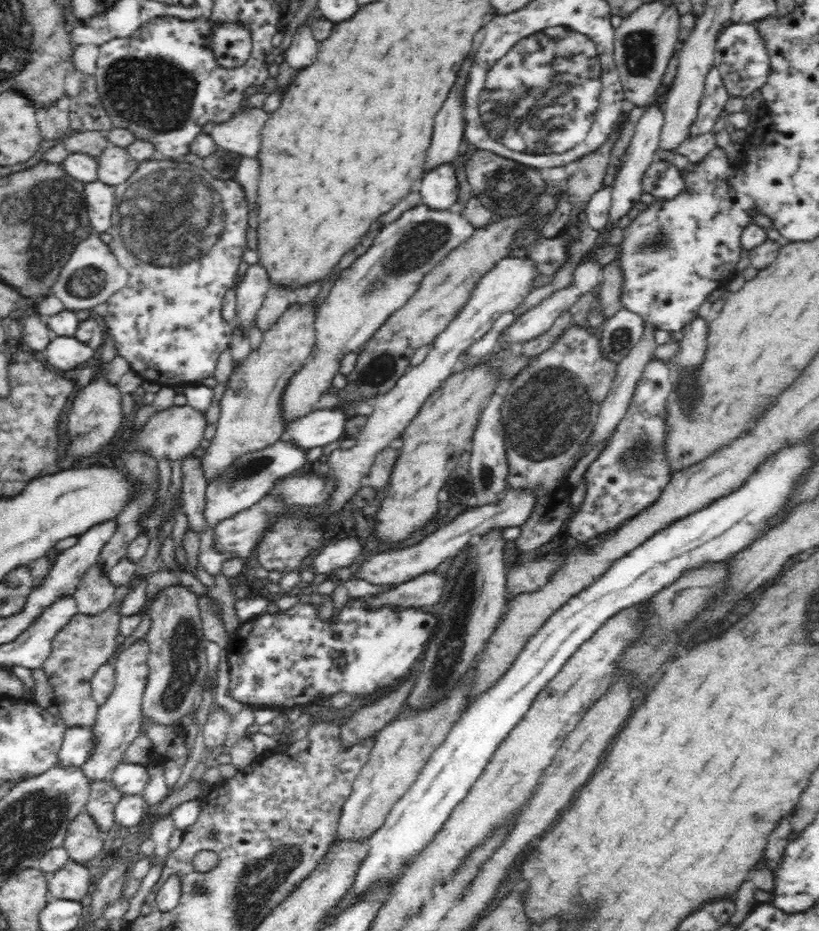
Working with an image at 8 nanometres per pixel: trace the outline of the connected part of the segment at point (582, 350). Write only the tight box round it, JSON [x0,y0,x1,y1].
[501,324,617,552]

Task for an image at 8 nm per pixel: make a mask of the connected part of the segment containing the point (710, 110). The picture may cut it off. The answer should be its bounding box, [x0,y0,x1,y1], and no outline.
[689,66,729,138]

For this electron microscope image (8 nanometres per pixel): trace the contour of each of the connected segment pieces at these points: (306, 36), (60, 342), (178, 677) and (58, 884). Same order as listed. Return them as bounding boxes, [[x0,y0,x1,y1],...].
[[285,23,318,68],[46,336,95,373],[142,586,208,724],[48,860,92,902]]

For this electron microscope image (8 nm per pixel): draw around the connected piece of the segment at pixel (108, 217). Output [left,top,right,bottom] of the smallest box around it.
[84,180,116,232]

